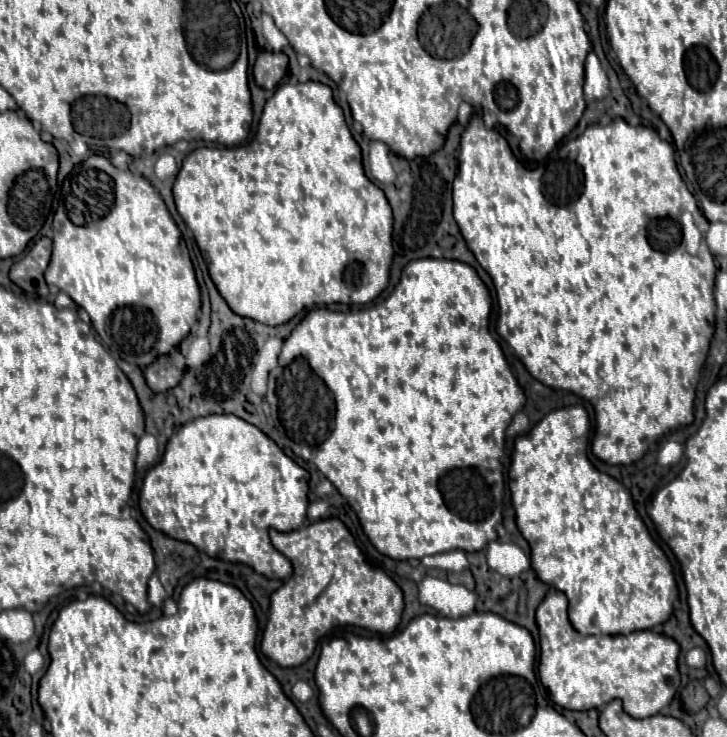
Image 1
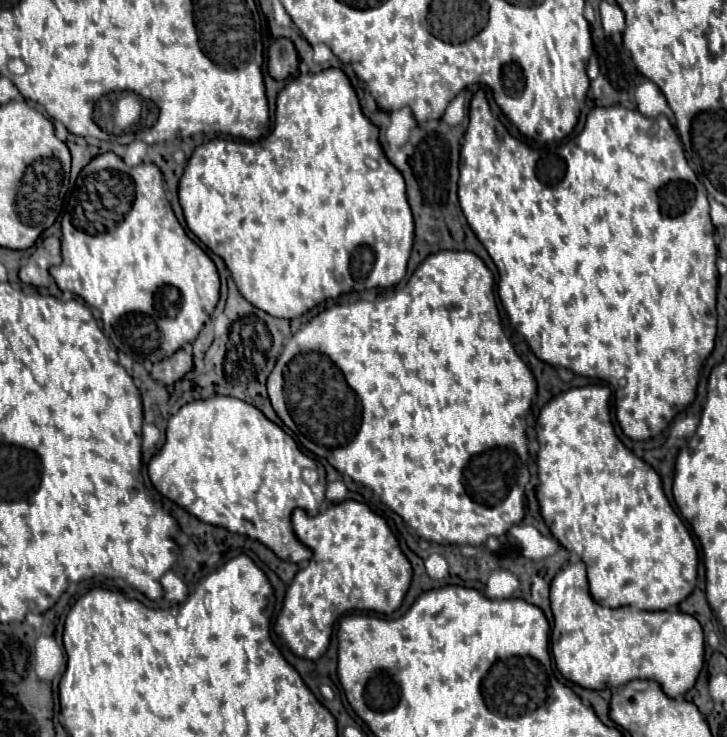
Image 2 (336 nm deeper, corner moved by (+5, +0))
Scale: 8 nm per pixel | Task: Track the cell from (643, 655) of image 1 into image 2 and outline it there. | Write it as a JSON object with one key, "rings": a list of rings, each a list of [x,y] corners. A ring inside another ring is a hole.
{"rings":[[[575,562],[557,572],[551,582],[551,612],[553,612],[553,632],[551,632],[551,652],[555,658],[557,670],[565,680],[587,688],[601,690],[619,684],[627,684],[631,680],[655,680],[669,698],[679,698],[687,690],[693,688],[701,668],[703,668],[703,630],[699,622],[681,612],[645,612],[633,606],[623,606],[617,610],[603,608],[593,602],[587,588],[585,564]]]}

